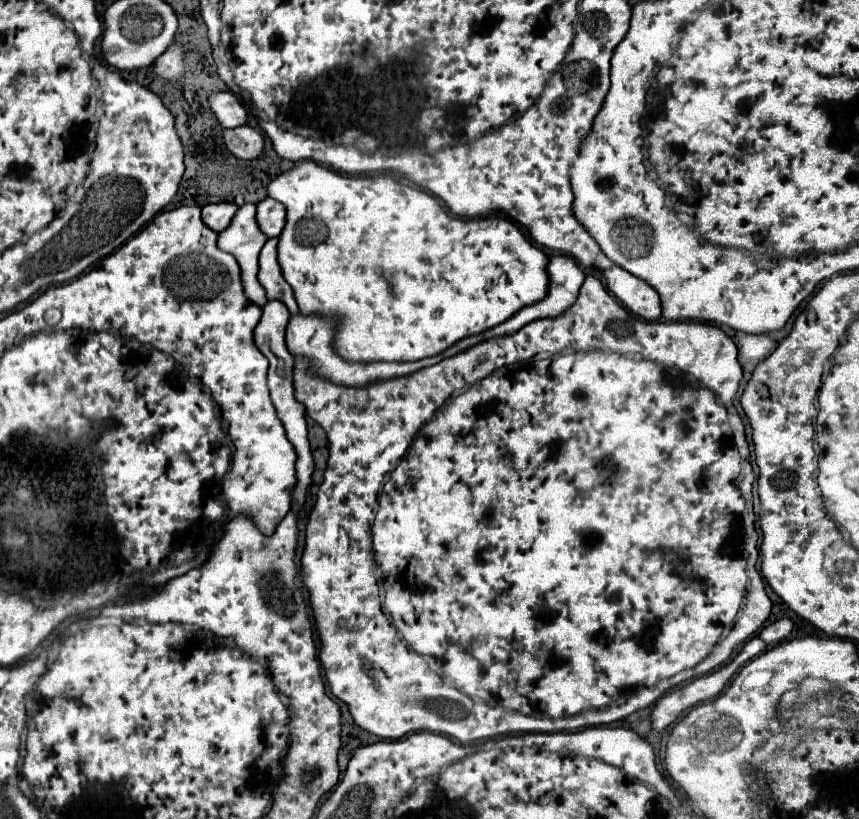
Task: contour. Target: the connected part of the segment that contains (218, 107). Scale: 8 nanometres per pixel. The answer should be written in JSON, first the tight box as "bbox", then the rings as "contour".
{"bbox":[208,91,248,129],"contour":[[[212,91],[208,95],[208,103],[210,103],[210,109],[216,115],[218,123],[224,129],[246,125],[248,111],[242,107],[242,103],[230,91]]]}

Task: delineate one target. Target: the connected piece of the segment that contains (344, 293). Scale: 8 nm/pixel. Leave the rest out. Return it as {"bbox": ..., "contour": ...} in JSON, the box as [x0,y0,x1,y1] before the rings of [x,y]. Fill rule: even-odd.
{"bbox":[268,161,548,363],"contour":[[[302,161],[296,163],[290,171],[280,173],[270,185],[268,185],[268,197],[280,201],[286,207],[286,225],[278,237],[278,263],[282,269],[284,279],[290,283],[294,289],[294,297],[298,301],[300,313],[302,315],[322,315],[322,317],[332,317],[338,325],[338,331],[334,335],[332,347],[344,361],[358,361],[358,363],[374,363],[374,361],[408,361],[408,349],[414,351],[414,361],[432,357],[454,345],[456,341],[478,335],[486,329],[492,329],[506,319],[510,319],[514,313],[518,313],[522,307],[532,305],[536,301],[542,301],[548,293],[548,255],[534,247],[518,229],[518,225],[506,217],[500,215],[490,215],[490,217],[480,217],[480,219],[468,219],[462,221],[458,217],[448,217],[440,203],[428,195],[422,189],[408,189],[408,185],[402,185],[396,181],[390,173],[380,173],[380,175],[340,175],[338,171],[312,163],[312,161]]]}

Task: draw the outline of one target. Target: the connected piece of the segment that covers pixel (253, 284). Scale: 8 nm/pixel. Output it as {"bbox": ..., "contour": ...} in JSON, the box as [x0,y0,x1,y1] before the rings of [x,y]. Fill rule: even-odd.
{"bbox":[216,205,268,307],"contour":[[[254,205],[238,207],[228,229],[224,229],[218,235],[216,245],[222,251],[228,251],[230,255],[236,257],[240,265],[240,279],[242,279],[244,295],[248,297],[248,301],[252,301],[258,307],[264,307],[268,299],[264,297],[264,287],[260,287],[256,281],[256,273],[258,273],[258,255],[268,237],[260,233],[254,215],[256,215]]]}

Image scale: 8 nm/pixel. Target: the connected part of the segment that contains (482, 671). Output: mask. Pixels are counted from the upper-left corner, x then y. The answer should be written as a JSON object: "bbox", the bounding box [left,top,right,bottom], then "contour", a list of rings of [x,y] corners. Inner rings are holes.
{"bbox":[294,275,772,743],"contour":[[[588,275],[588,277],[586,277],[586,281],[584,281],[584,285],[582,285],[582,289],[580,289],[580,295],[578,295],[578,299],[576,299],[576,303],[574,303],[574,305],[572,305],[572,307],[570,307],[570,309],[568,309],[568,311],[564,311],[564,313],[562,313],[562,315],[560,315],[560,317],[554,317],[554,319],[538,319],[538,321],[532,321],[532,323],[528,323],[528,325],[526,325],[526,327],[522,327],[522,329],[520,329],[520,331],[516,331],[516,333],[514,333],[514,335],[508,335],[508,337],[498,337],[498,339],[494,339],[494,341],[486,341],[486,343],[482,343],[482,345],[476,345],[476,347],[472,347],[472,349],[466,349],[466,351],[464,351],[464,353],[460,353],[460,355],[454,355],[454,357],[450,357],[450,359],[444,359],[444,361],[440,361],[440,363],[436,363],[436,365],[432,365],[432,367],[426,367],[426,369],[422,369],[422,371],[416,371],[416,373],[412,373],[412,375],[408,375],[408,377],[404,377],[404,379],[390,379],[390,381],[380,381],[380,383],[374,383],[374,385],[368,385],[368,387],[362,387],[362,389],[352,389],[352,387],[338,387],[338,385],[334,385],[334,383],[330,383],[330,381],[324,381],[324,379],[320,379],[320,377],[316,377],[316,375],[312,375],[312,373],[308,373],[308,363],[306,363],[306,361],[296,361],[296,367],[294,367],[294,387],[296,387],[296,399],[298,399],[298,401],[302,401],[302,403],[304,403],[304,405],[306,405],[306,413],[310,413],[310,417],[312,417],[312,419],[314,419],[314,421],[316,421],[316,423],[318,423],[318,425],[320,425],[320,427],[322,427],[322,429],[324,429],[324,431],[326,431],[326,435],[328,435],[328,441],[330,441],[330,457],[328,457],[328,467],[326,467],[326,473],[324,473],[324,483],[322,483],[322,485],[320,485],[320,491],[318,491],[318,499],[316,499],[316,505],[314,505],[314,509],[312,509],[312,513],[310,513],[310,517],[308,517],[308,525],[306,525],[306,545],[304,545],[304,553],[302,553],[302,557],[300,557],[300,575],[302,575],[302,583],[304,583],[304,587],[306,587],[306,589],[308,589],[308,593],[310,593],[310,605],[312,605],[312,611],[314,611],[314,621],[316,621],[316,629],[318,629],[318,637],[320,637],[320,663],[322,663],[322,667],[324,667],[324,673],[326,673],[326,679],[328,679],[328,683],[330,683],[330,691],[332,691],[332,695],[334,695],[334,697],[338,697],[338,699],[340,699],[340,701],[342,701],[342,703],[346,703],[346,705],[348,705],[348,711],[350,711],[350,715],[352,715],[352,717],[354,717],[354,721],[356,721],[356,725],[358,725],[358,727],[362,727],[362,729],[366,729],[366,731],[368,731],[368,733],[372,733],[372,735],[378,735],[378,737],[382,737],[382,739],[400,739],[400,737],[404,737],[404,735],[406,735],[406,733],[414,733],[414,731],[432,731],[432,733],[440,733],[440,735],[448,735],[448,737],[452,737],[452,739],[456,739],[456,741],[460,741],[460,743],[472,743],[472,742],[474,742],[474,741],[483,741],[483,740],[486,740],[486,739],[489,739],[489,738],[490,738],[490,737],[491,737],[491,738],[494,738],[494,737],[496,737],[496,735],[506,735],[506,733],[534,733],[534,731],[574,731],[574,729],[580,729],[580,727],[594,727],[594,725],[606,725],[606,723],[612,723],[612,721],[620,721],[620,719],[626,719],[626,717],[628,717],[628,715],[630,715],[630,713],[634,713],[634,711],[638,711],[638,709],[644,709],[644,707],[650,707],[650,705],[652,705],[652,703],[654,703],[654,701],[656,701],[656,699],[660,699],[660,697],[662,697],[662,695],[664,695],[664,693],[666,693],[666,691],[668,691],[668,689],[672,689],[672,687],[676,687],[676,685],[678,685],[678,683],[682,683],[682,681],[690,681],[690,679],[692,679],[692,677],[698,677],[698,675],[704,675],[704,673],[710,673],[710,671],[712,671],[712,669],[716,669],[716,667],[720,667],[720,665],[724,665],[724,663],[726,663],[726,661],[728,661],[728,659],[730,659],[730,657],[732,657],[732,655],[734,655],[734,649],[736,649],[736,647],[738,647],[738,645],[742,645],[742,643],[744,643],[744,641],[748,641],[748,639],[750,639],[750,635],[754,635],[754,633],[756,633],[756,631],[758,631],[758,629],[760,629],[760,627],[762,627],[762,625],[764,625],[764,621],[766,621],[766,619],[768,619],[768,615],[770,615],[770,609],[772,609],[772,603],[770,603],[770,597],[768,597],[768,595],[766,595],[766,591],[764,591],[764,583],[762,583],[762,577],[758,577],[758,571],[756,571],[756,569],[754,569],[754,567],[748,567],[748,569],[746,569],[746,573],[744,573],[744,567],[746,567],[746,551],[744,551],[744,547],[742,547],[742,529],[740,529],[740,527],[742,527],[742,523],[744,523],[744,529],[746,529],[746,545],[756,545],[756,539],[758,539],[758,535],[756,535],[756,529],[754,529],[754,513],[752,513],[752,481],[754,481],[754,473],[752,473],[752,467],[750,467],[750,463],[748,463],[748,460],[749,460],[749,457],[750,457],[750,451],[749,451],[749,446],[748,446],[748,442],[747,442],[747,440],[746,440],[746,435],[745,435],[745,427],[744,427],[744,425],[742,425],[742,421],[740,421],[740,417],[736,417],[736,419],[732,419],[732,421],[730,421],[730,425],[728,425],[728,417],[726,417],[726,409],[728,409],[728,413],[732,413],[732,415],[736,415],[736,409],[734,409],[734,407],[732,407],[732,399],[734,399],[734,395],[736,395],[736,391],[738,391],[738,385],[740,385],[740,379],[742,379],[742,367],[740,367],[740,363],[738,363],[738,349],[736,349],[736,345],[734,345],[734,343],[732,343],[732,339],[730,339],[730,337],[728,337],[728,335],[726,335],[726,333],[724,333],[724,331],[722,331],[722,329],[718,329],[718,327],[714,327],[714,325],[711,325],[711,324],[709,324],[709,323],[702,323],[702,322],[701,322],[701,323],[700,323],[700,322],[696,322],[696,321],[673,321],[673,322],[664,322],[664,321],[630,321],[630,319],[632,319],[632,315],[630,315],[630,313],[628,313],[628,311],[626,311],[626,309],[624,309],[624,307],[622,307],[622,305],[618,305],[618,303],[616,303],[616,299],[614,299],[614,297],[612,297],[612,295],[608,295],[608,291],[606,291],[606,289],[604,289],[604,285],[602,285],[602,283],[600,283],[600,281],[598,281],[598,279],[596,279],[596,277],[594,277],[594,275]],[[612,321],[624,321],[624,329],[620,329],[620,325],[612,325]],[[665,365],[672,365],[672,367],[674,367],[674,365],[676,365],[676,369],[684,369],[684,373],[690,373],[690,375],[694,375],[694,377],[696,377],[696,379],[700,379],[700,381],[702,381],[702,383],[704,383],[704,386],[705,386],[705,387],[708,387],[708,389],[712,389],[712,391],[708,391],[708,389],[704,389],[704,387],[696,387],[696,385],[694,385],[694,381],[692,381],[692,379],[688,379],[688,377],[684,377],[684,375],[680,375],[680,373],[674,373],[674,371],[670,371],[670,370],[671,370],[671,367],[670,367],[670,366],[665,366]],[[544,371],[546,371],[546,377],[550,377],[550,381],[540,381],[540,377],[542,377],[542,375],[544,375]],[[732,441],[733,441],[733,445],[734,445],[734,447],[736,447],[736,448],[737,448],[737,450],[738,450],[738,451],[740,451],[740,455],[742,455],[742,459],[744,459],[744,461],[742,461],[742,465],[744,465],[744,472],[743,472],[743,473],[742,473],[742,474],[741,474],[741,475],[742,475],[742,476],[740,476],[740,477],[739,477],[739,479],[738,479],[738,473],[740,473],[740,457],[736,457],[736,449],[732,449]],[[726,627],[732,627],[732,629],[730,629],[730,633],[728,633],[728,635],[726,635],[726,637],[724,637],[724,639],[720,639],[720,637],[722,637],[722,633],[724,633],[724,629],[726,629]]]}

